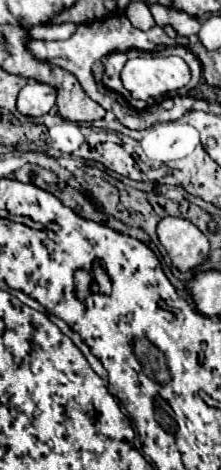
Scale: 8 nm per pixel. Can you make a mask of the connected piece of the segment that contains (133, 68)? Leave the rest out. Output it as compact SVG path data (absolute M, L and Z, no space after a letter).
M140 56L126 62L122 82L134 98L148 100L184 88L190 82L190 68L178 56Z

